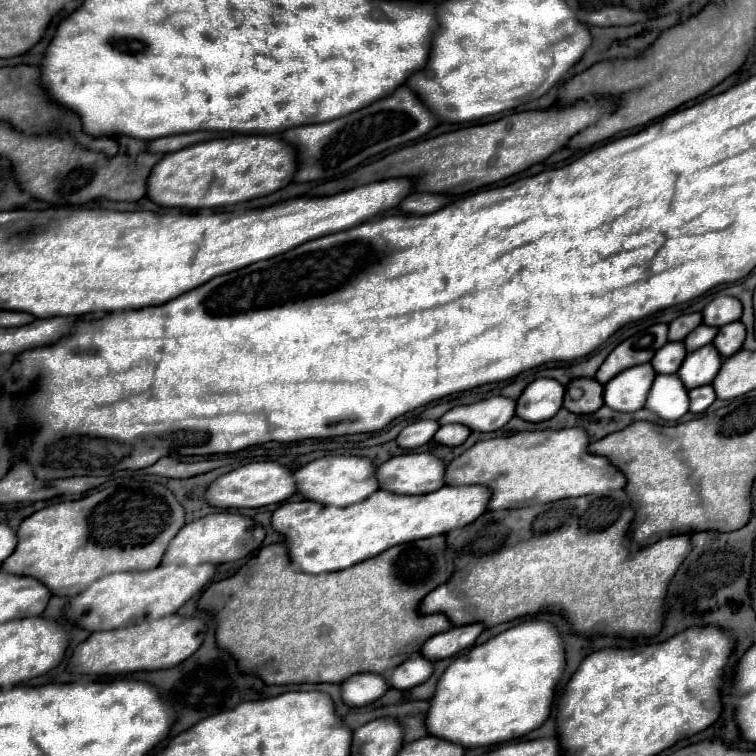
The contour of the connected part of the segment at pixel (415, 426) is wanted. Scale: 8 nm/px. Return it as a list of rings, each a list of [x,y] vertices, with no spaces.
[[[419,420],[419,422],[413,422],[409,426],[405,426],[399,436],[395,438],[395,442],[401,446],[401,448],[407,448],[407,450],[413,450],[413,448],[419,448],[423,444],[427,444],[433,434],[437,432],[439,424],[435,420]]]

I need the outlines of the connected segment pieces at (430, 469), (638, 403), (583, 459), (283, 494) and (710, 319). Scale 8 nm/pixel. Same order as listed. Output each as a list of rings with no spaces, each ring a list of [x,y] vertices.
[[[429,452],[389,458],[379,466],[379,490],[393,494],[429,494],[443,486],[445,464]]]
[[[639,364],[635,368],[627,368],[609,380],[603,388],[603,400],[609,408],[619,412],[637,412],[645,406],[647,392],[655,380],[655,370],[651,364]]]
[[[565,428],[565,430],[535,430],[535,432],[517,432],[503,438],[481,440],[461,456],[457,456],[447,466],[447,486],[463,486],[463,484],[483,484],[491,488],[491,504],[487,510],[505,510],[505,508],[523,508],[531,504],[547,504],[563,498],[577,498],[595,492],[623,488],[627,484],[625,476],[603,456],[593,456],[587,452],[589,436],[581,428]]]
[[[251,462],[213,480],[205,490],[205,500],[215,508],[261,508],[285,502],[295,494],[295,490],[295,480],[289,468],[277,462]]]
[[[717,296],[703,308],[703,324],[721,328],[741,318],[741,302],[733,296]]]

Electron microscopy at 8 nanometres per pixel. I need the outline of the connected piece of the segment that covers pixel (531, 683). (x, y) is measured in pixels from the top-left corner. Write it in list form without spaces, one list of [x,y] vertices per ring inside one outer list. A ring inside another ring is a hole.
[[[523,622],[517,624],[481,646],[473,646],[469,652],[457,656],[437,682],[437,688],[427,710],[425,726],[429,736],[445,738],[463,748],[493,746],[511,742],[527,732],[539,728],[551,712],[555,686],[565,670],[565,650],[561,636],[549,622]]]

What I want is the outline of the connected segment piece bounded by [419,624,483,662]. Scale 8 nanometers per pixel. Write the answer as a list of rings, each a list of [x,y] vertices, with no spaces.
[[[469,624],[469,626],[455,626],[447,632],[431,636],[419,650],[421,656],[427,656],[429,660],[443,660],[451,658],[453,654],[473,646],[475,638],[481,634],[483,626],[481,624]]]

